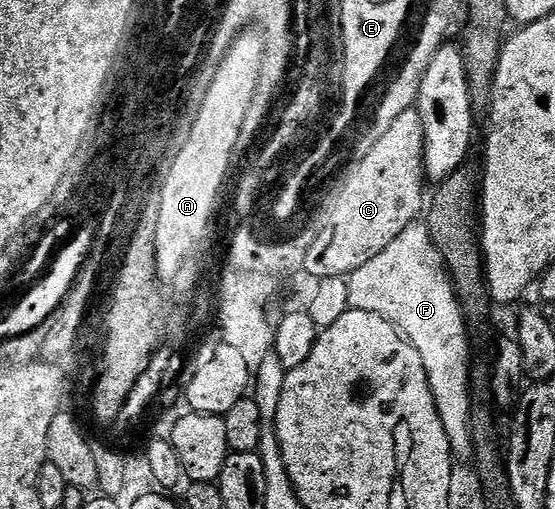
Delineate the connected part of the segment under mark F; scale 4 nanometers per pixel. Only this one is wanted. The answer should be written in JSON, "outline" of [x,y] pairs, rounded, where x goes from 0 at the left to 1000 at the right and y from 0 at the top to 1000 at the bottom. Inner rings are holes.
{"outline":[[[746,438],[739,442],[735,450],[726,454],[726,462],[719,462],[695,485],[692,497],[676,501],[676,509],[668,509],[665,521],[647,525],[647,532],[629,538],[625,546],[629,554],[629,603],[647,611],[667,607],[672,615],[699,623],[705,637],[715,640],[728,662],[744,676],[748,690],[755,690],[755,705],[762,705],[762,721],[769,729],[777,776],[784,784],[784,800],[791,807],[791,823],[798,831],[798,847],[805,847],[805,862],[809,864],[809,874],[816,880],[816,896],[823,902],[831,902],[831,898],[845,902],[852,896],[852,862],[845,845],[845,819],[852,813],[856,794],[854,782],[845,782],[845,756],[849,758],[845,660],[849,660],[849,654],[840,640],[838,621],[831,615],[831,597],[823,593],[823,580],[814,550],[789,527],[791,530],[780,528],[775,532],[773,554],[768,560],[757,560],[755,554],[744,552],[739,560],[724,564],[723,578],[715,578],[715,568],[708,560],[701,560],[692,568],[692,560],[701,552],[701,528],[694,521],[708,521],[714,513],[759,513],[771,497],[778,499],[780,495],[780,477],[773,472],[773,460],[764,440]],[[663,552],[674,560],[674,568],[667,576],[663,564],[658,562]]]}

